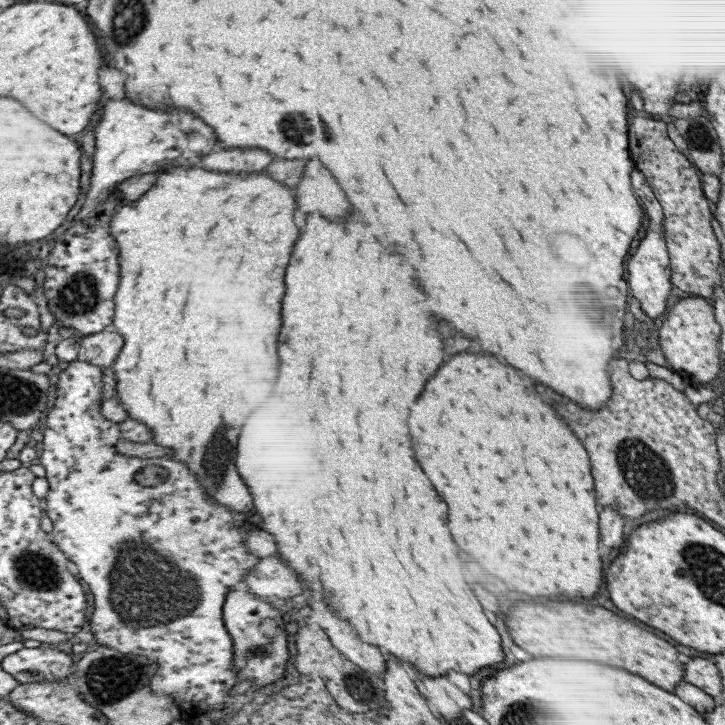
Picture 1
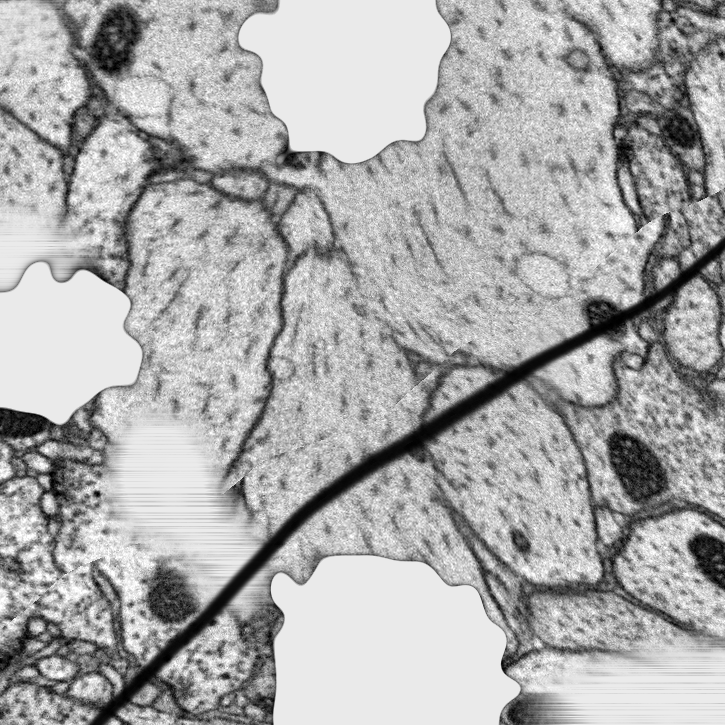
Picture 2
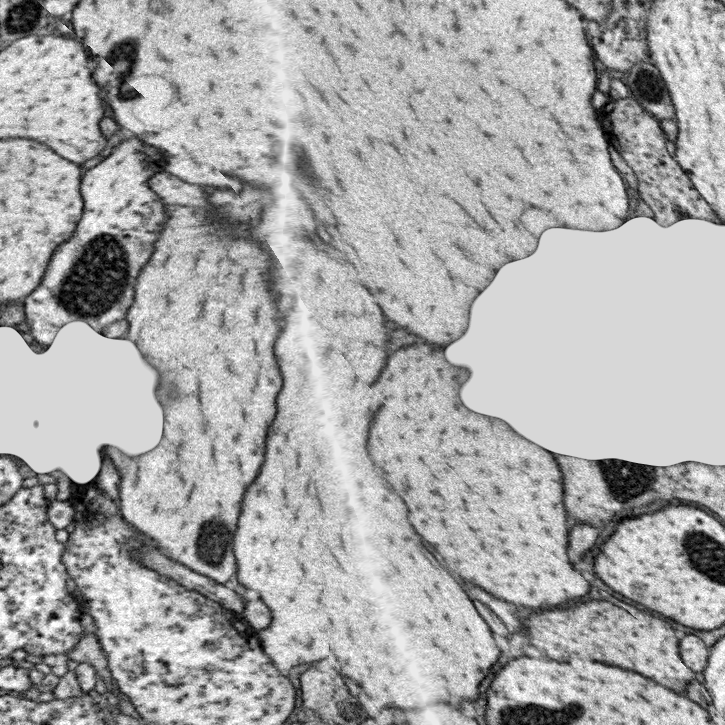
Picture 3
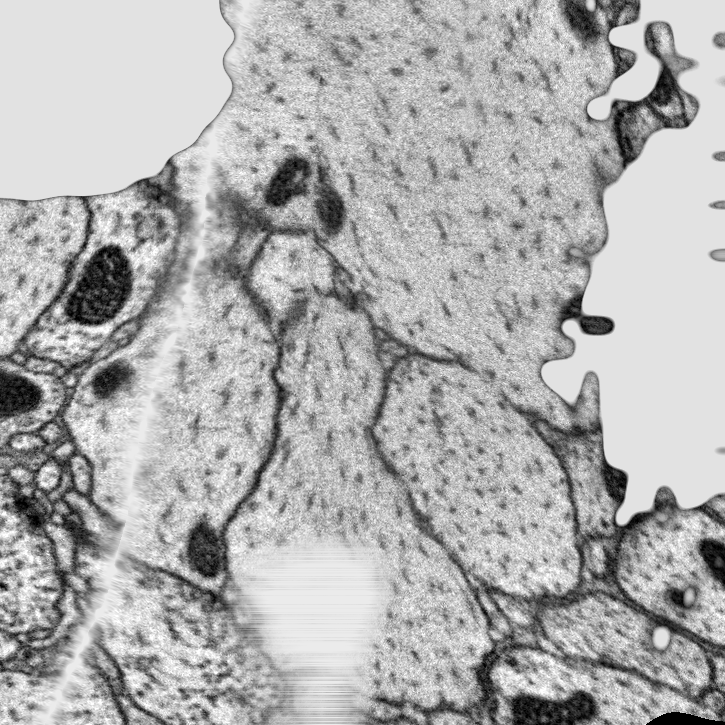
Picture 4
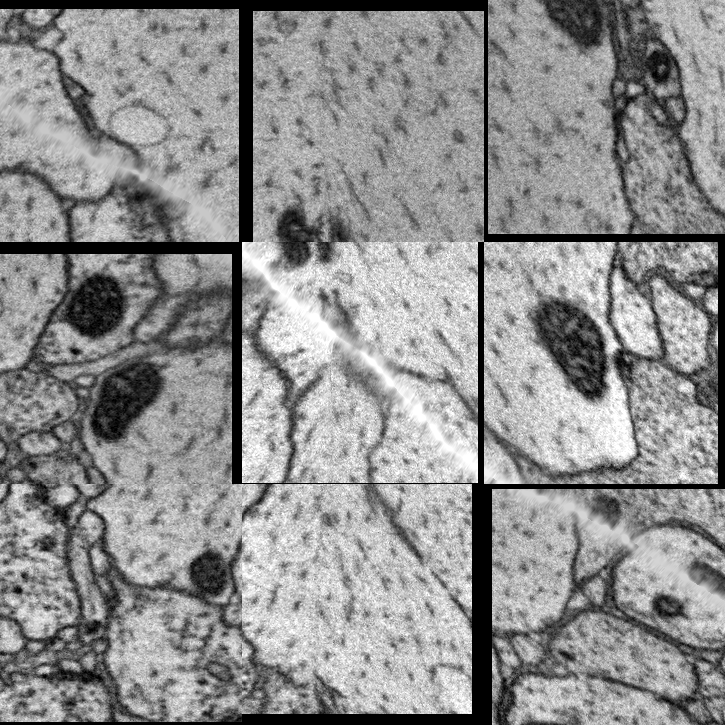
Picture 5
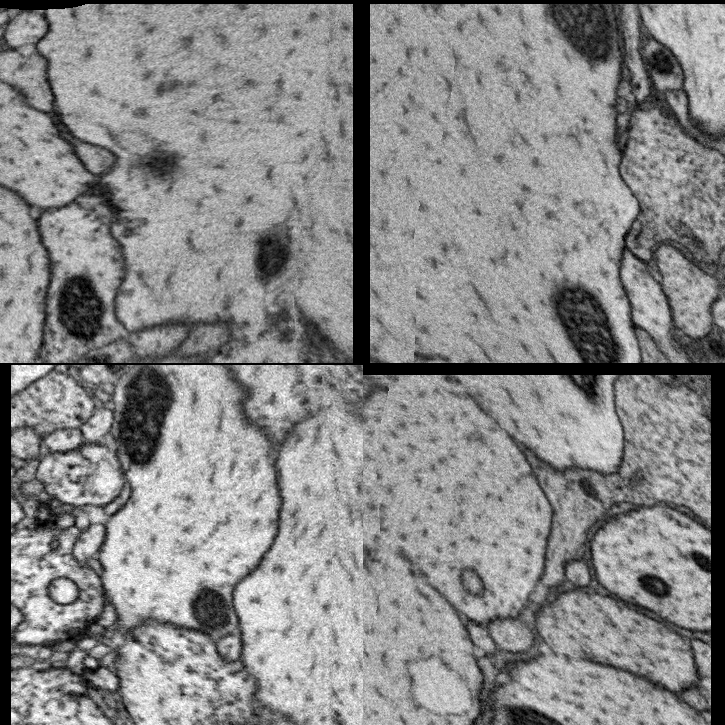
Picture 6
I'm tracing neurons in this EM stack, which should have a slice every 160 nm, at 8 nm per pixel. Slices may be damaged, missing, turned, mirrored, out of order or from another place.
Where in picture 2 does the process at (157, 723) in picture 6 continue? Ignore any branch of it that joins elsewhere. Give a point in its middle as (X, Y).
(173, 615)

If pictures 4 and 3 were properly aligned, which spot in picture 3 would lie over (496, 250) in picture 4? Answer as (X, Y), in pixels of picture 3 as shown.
(495, 234)

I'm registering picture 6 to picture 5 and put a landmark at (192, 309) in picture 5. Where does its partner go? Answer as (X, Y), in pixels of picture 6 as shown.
(163, 292)

